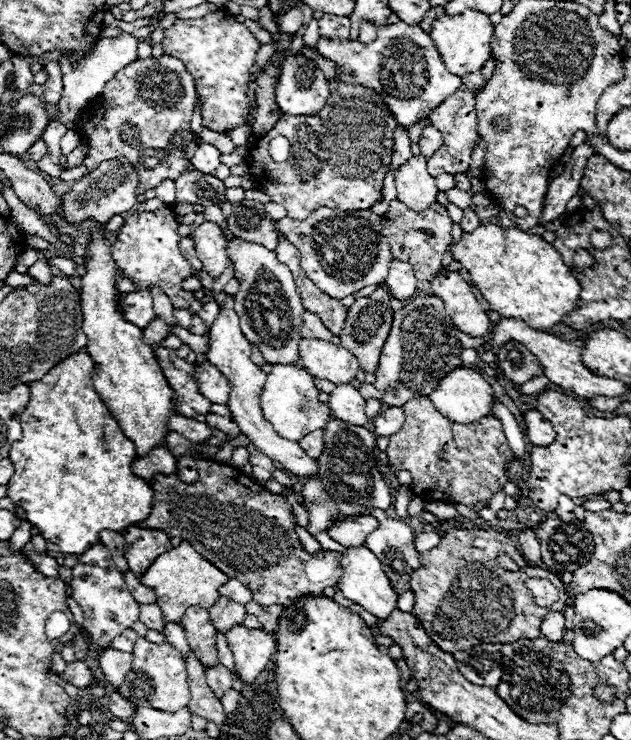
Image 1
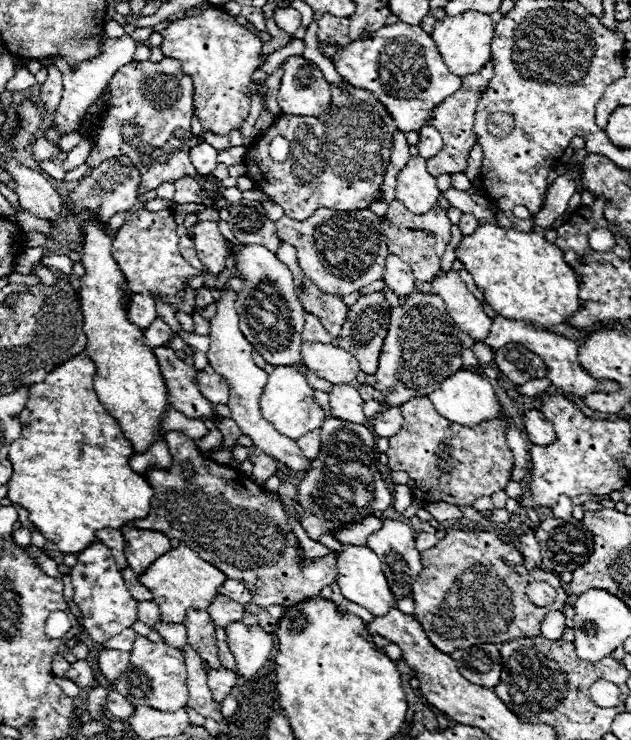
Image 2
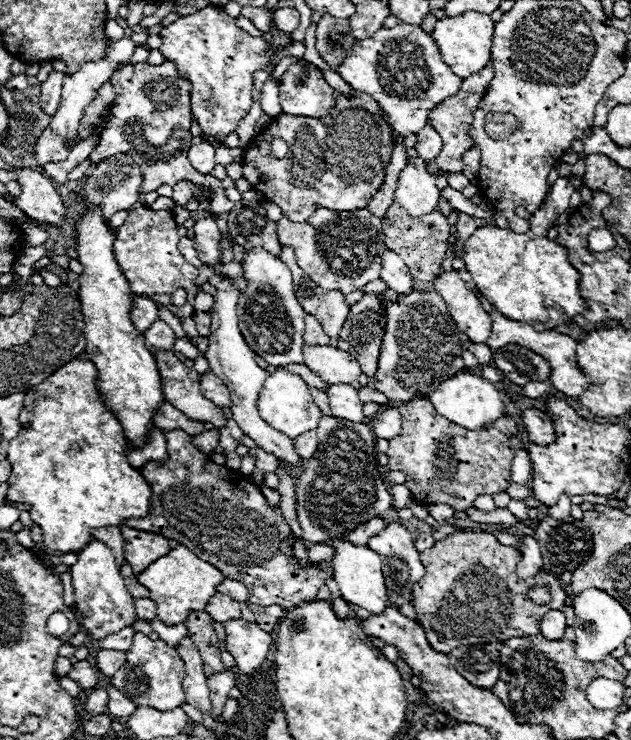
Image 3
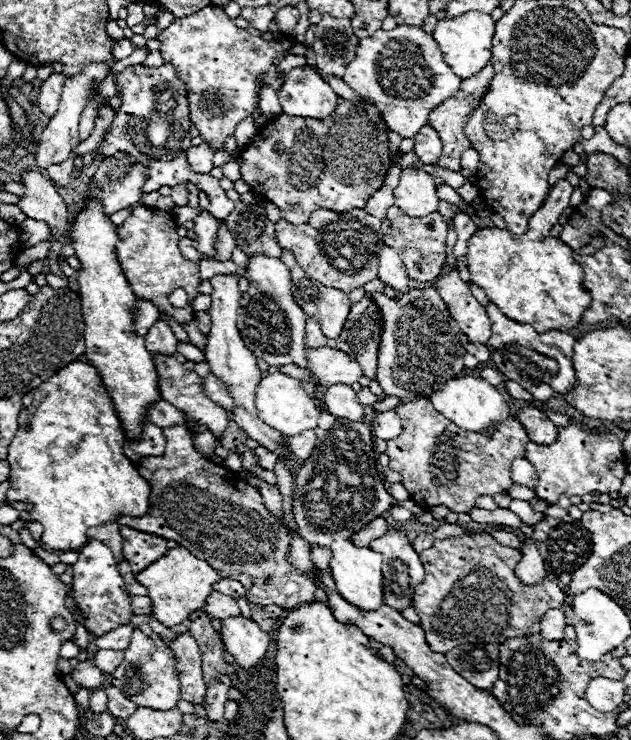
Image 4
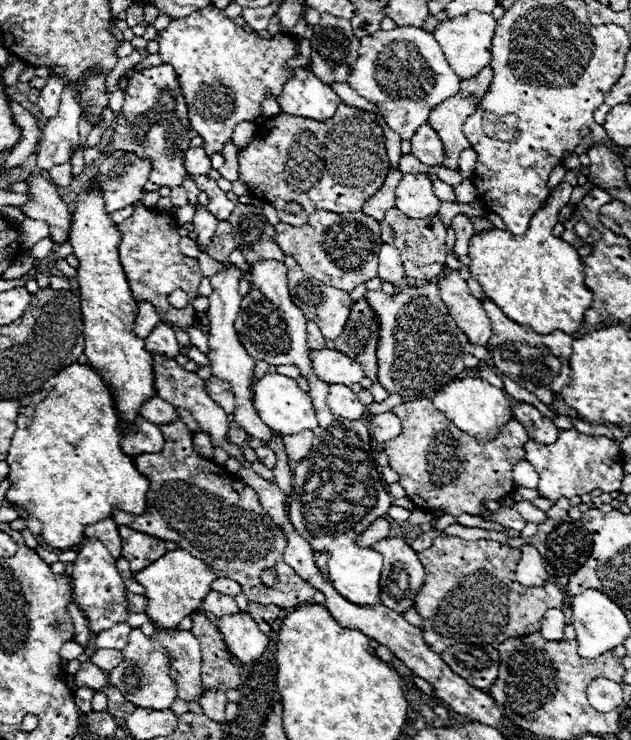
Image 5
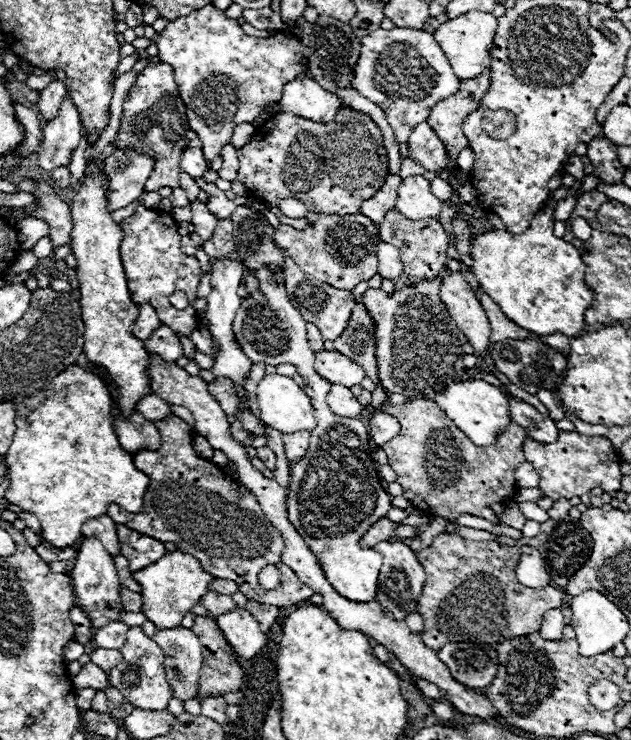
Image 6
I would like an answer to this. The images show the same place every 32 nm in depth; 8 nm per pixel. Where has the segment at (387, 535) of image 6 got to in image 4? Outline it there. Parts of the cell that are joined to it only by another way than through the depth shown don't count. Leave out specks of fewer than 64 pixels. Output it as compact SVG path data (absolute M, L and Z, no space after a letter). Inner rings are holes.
M384 518L372 520L368 526L364 526L358 534L354 534L354 544L358 546L370 546L372 540L376 540L378 536L384 536L384 532L388 532L388 522Z

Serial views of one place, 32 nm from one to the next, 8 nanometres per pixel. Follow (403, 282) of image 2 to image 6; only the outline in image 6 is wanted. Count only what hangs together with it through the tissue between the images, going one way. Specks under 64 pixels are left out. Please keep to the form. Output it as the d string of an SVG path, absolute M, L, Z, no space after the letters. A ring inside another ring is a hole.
M378 240L376 256L378 256L378 274L380 274L382 278L398 280L398 278L404 274L404 266L402 266L400 252L398 252L396 246Z

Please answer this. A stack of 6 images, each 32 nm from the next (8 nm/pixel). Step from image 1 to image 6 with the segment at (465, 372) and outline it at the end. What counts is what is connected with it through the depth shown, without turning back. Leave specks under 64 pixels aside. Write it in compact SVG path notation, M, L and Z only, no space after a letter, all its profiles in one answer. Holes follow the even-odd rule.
M466 380L466 382L454 382L450 386L446 386L440 394L436 394L434 402L446 412L446 416L462 430L466 432L466 436L470 436L470 440L474 440L474 444L478 444L480 448L486 448L490 444L494 444L494 440L498 440L498 436L508 428L510 424L510 410L508 410L508 402L506 396L494 388L492 384L484 382L484 380Z

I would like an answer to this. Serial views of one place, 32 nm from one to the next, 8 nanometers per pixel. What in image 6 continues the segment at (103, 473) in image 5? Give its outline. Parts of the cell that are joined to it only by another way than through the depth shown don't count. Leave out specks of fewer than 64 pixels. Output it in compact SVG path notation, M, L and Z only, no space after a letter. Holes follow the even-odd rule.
M72 366L50 380L28 400L28 406L16 406L16 432L4 458L10 478L4 498L26 512L32 512L40 520L42 538L56 548L74 546L82 538L82 524L88 518L106 514L108 504L112 502L126 512L140 512L142 508L142 496L150 478L134 468L132 456L120 446L110 412L112 398L106 384L100 376L80 366Z

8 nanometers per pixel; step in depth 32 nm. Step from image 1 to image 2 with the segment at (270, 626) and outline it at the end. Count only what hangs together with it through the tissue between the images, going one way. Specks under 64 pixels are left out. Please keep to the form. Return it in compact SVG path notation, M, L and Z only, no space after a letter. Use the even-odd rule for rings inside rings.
M248 602L246 608L248 608L252 614L256 614L258 624L260 624L268 634L272 634L272 632L276 630L276 626L278 626L278 622L280 622L280 618L282 618L282 614L284 614L284 608L282 608L282 606L262 608L262 606L256 606L256 604Z

